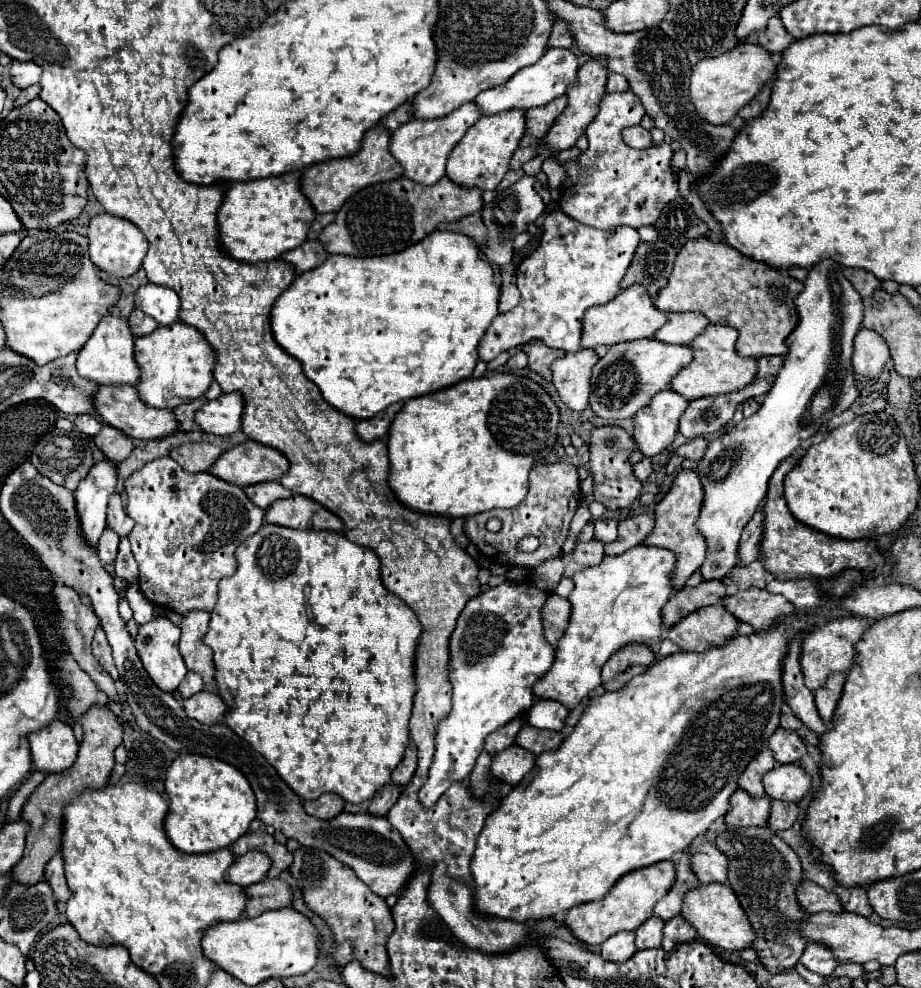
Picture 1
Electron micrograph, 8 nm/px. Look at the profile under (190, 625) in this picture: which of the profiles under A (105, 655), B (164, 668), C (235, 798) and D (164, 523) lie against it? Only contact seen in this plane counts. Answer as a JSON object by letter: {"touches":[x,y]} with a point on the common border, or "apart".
{"A":"apart","B":{"touches":[179,649]},"C":"apart","D":{"touches":[197,610]}}

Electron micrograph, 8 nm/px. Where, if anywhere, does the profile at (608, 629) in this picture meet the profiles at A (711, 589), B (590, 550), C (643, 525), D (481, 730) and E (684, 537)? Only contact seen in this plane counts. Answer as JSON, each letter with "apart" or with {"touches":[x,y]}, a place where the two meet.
{"A":{"touches":[663,607]},"B":{"touches":[596,564]},"C":{"touches":[625,551]},"D":{"touches":[543,675]},"E":{"touches":[672,553]}}

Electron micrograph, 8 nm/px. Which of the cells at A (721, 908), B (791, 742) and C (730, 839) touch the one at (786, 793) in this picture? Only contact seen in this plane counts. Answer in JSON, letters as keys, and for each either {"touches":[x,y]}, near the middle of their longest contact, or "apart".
{"A":"apart","B":{"touches":[787,763]},"C":"apart"}

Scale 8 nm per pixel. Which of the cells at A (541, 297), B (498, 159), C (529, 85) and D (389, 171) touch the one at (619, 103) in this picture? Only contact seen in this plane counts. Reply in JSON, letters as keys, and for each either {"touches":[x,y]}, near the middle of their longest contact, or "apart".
{"A":{"touches":[595,227]},"B":"apart","C":"apart","D":"apart"}

